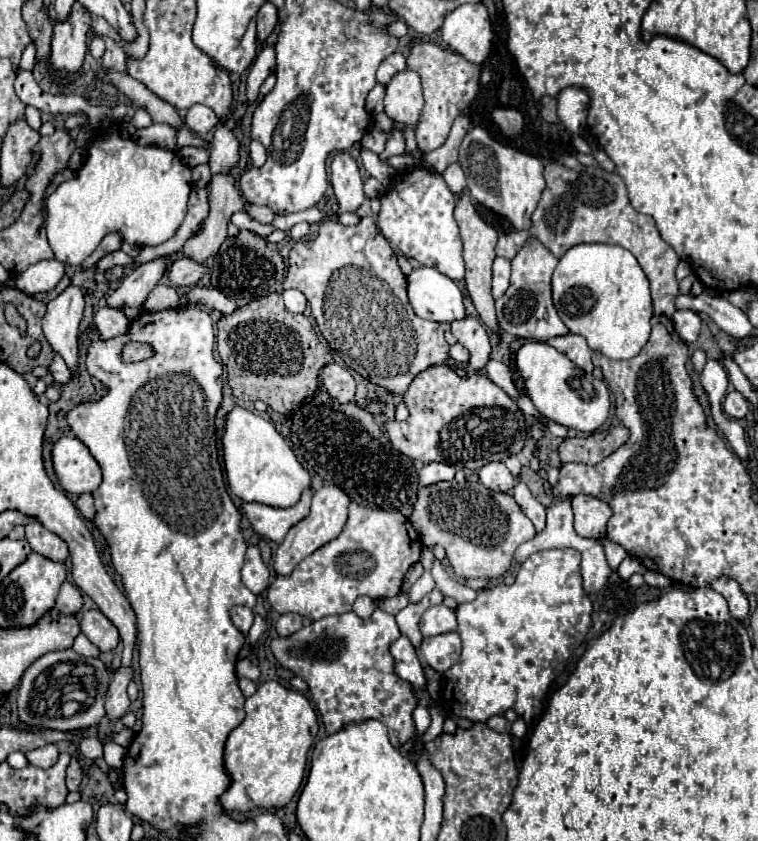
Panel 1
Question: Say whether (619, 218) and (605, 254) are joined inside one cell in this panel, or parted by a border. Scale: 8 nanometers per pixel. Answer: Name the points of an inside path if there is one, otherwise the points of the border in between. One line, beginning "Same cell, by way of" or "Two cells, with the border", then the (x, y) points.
Two cells, with the border (559, 259), (572, 246), (583, 243), (618, 245), (626, 248), (626, 250), (630, 250), (638, 259), (642, 270), (644, 270), (650, 281), (654, 315)

